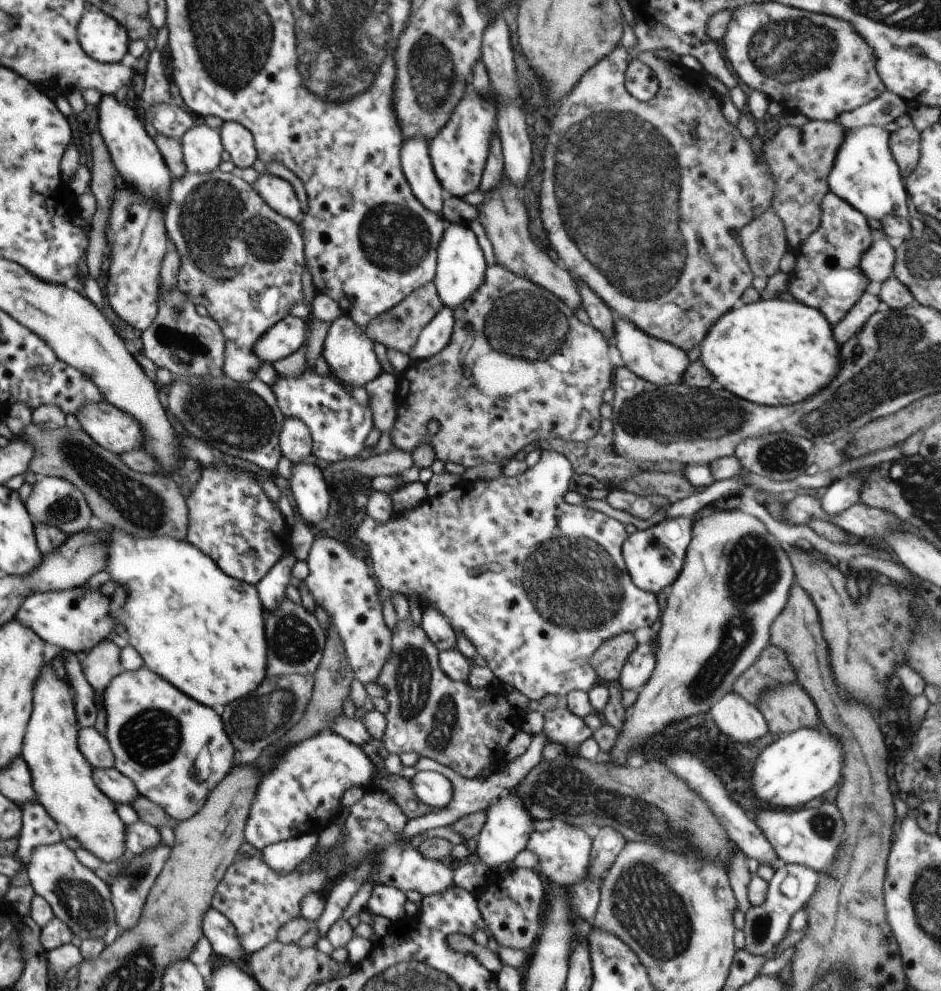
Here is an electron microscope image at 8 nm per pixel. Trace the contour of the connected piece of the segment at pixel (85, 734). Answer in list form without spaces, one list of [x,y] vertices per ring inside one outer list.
[[[94,727],[79,729],[79,748],[87,760],[99,769],[115,768],[115,753],[112,752],[110,741]]]

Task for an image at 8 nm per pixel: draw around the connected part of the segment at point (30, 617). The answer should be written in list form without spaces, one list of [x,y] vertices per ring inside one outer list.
[[[84,585],[67,591],[43,593],[36,591],[24,600],[15,619],[20,620],[20,624],[28,624],[28,628],[34,629],[44,641],[66,652],[83,655],[92,648],[98,647],[104,642],[104,638],[110,636],[114,622],[112,622],[112,616],[108,614],[108,606],[110,606],[110,600],[100,588],[88,590]]]

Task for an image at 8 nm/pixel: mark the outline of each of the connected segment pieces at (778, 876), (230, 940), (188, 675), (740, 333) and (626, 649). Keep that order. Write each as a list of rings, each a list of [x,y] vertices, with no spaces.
[[[781,864],[775,868],[774,876],[768,884],[766,902],[759,907],[750,907],[745,914],[743,950],[750,952],[752,956],[766,956],[773,952],[774,948],[789,933],[792,915],[805,908],[818,887],[819,872],[812,868],[795,864]]]
[[[215,908],[204,915],[204,936],[208,938],[213,952],[218,956],[240,962],[244,958],[244,947],[238,929],[231,920]]]
[[[120,530],[108,531],[111,562],[105,568],[111,580],[128,592],[123,607],[126,612],[128,644],[138,651],[145,667],[158,673],[200,704],[208,704],[222,714],[226,704],[252,694],[266,675],[266,636],[262,622],[262,602],[257,588],[247,582],[230,578],[216,566],[211,556],[187,540],[180,542],[170,536],[138,538]]]
[[[794,300],[739,304],[712,324],[699,344],[706,370],[742,400],[762,406],[800,404],[828,388],[840,370],[840,349],[833,326],[818,309]]]
[[[633,633],[613,636],[601,644],[590,659],[590,664],[594,668],[594,672],[598,674],[600,681],[607,685],[618,681],[622,667],[636,646],[638,646],[638,642]]]

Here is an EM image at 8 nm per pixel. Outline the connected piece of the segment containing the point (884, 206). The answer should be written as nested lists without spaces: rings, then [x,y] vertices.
[[[870,124],[846,131],[834,166],[828,175],[830,191],[858,209],[866,218],[881,220],[884,216],[909,217],[906,181],[890,150],[890,132]]]

